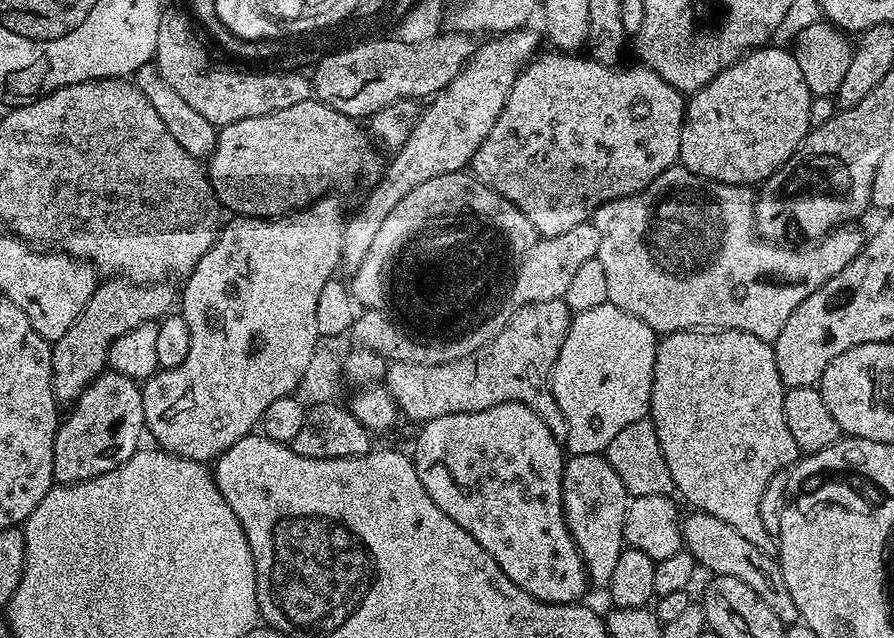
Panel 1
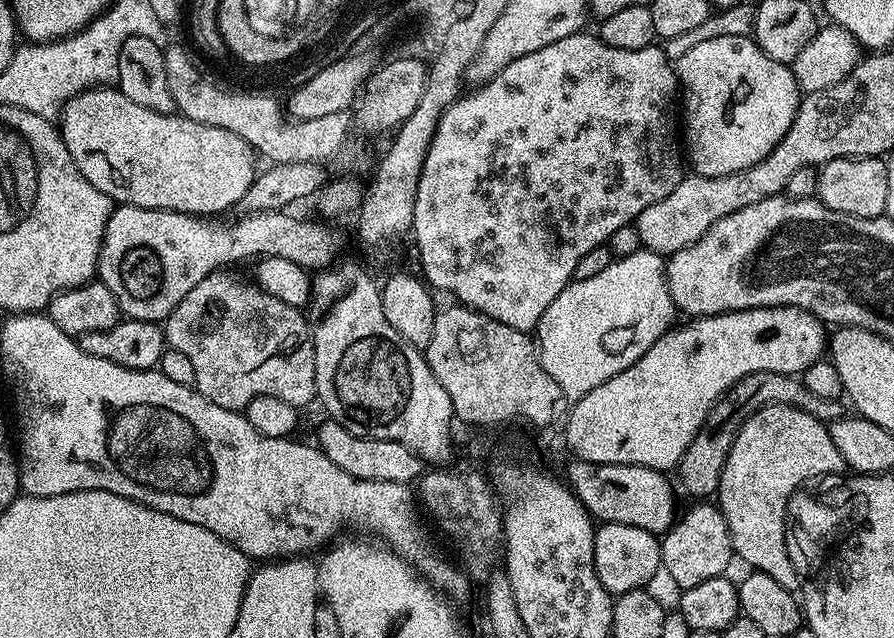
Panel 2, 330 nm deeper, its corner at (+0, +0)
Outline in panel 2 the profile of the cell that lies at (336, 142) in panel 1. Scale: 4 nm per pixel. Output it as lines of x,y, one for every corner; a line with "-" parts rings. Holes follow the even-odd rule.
116,86
90,88
70,98
58,117
58,127
74,166
117,205
133,204
139,208
161,208
212,218
224,214
227,208
235,209
258,175
254,149
238,138
238,134
199,124
179,114
167,116
146,110
146,106
130,102

